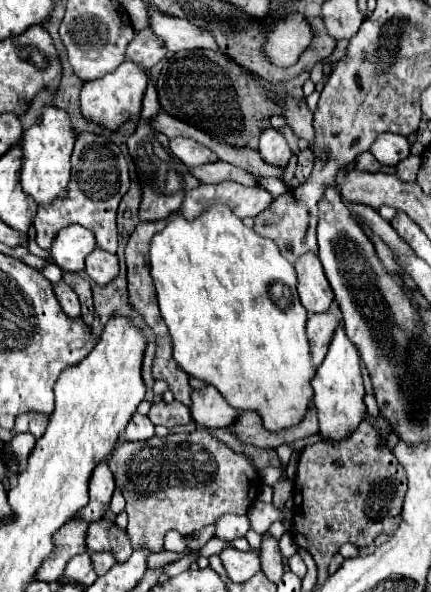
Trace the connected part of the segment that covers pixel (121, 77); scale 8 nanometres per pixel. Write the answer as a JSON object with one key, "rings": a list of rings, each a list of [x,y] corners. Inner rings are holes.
{"rings":[[[125,60],[117,66],[117,70],[95,78],[91,82],[85,82],[81,88],[81,112],[83,116],[105,124],[107,128],[115,130],[119,124],[123,124],[129,116],[137,116],[143,106],[143,96],[147,90],[147,72],[135,64]]]}

